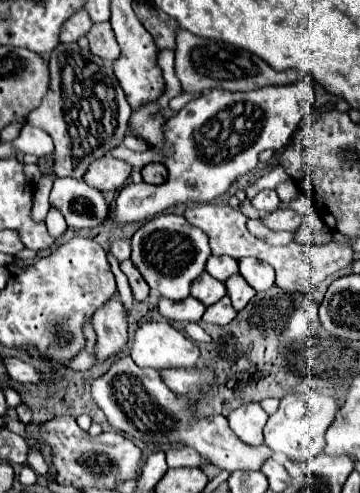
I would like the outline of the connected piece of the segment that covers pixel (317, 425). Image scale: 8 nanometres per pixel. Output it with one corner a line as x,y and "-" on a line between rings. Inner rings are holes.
315,391
289,393
281,399
279,411
269,417
265,425
265,445
277,455
285,455
295,461
307,461
325,449
325,431
335,421
337,403
329,395
319,395

